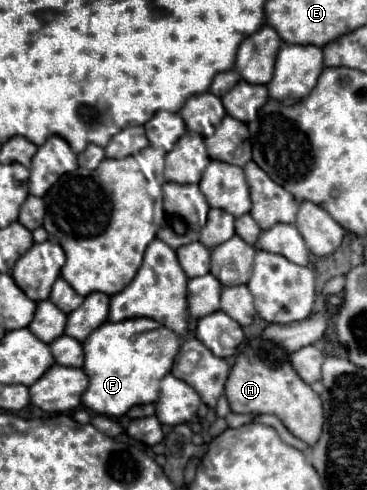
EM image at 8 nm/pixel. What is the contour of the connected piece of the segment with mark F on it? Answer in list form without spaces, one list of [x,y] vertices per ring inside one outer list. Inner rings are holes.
[[[126,319],[120,323],[106,321],[84,341],[84,373],[90,379],[88,389],[82,395],[82,403],[92,411],[108,417],[120,417],[134,405],[156,403],[160,393],[160,379],[170,373],[180,341],[164,325],[152,319]]]

